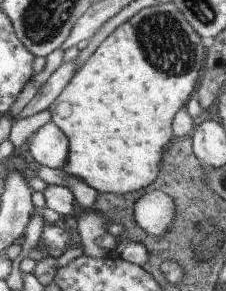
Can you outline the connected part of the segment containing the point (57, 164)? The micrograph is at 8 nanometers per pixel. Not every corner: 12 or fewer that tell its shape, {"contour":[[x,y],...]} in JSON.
{"contour":[[53,121],[31,136],[41,166],[66,169],[69,137]]}

